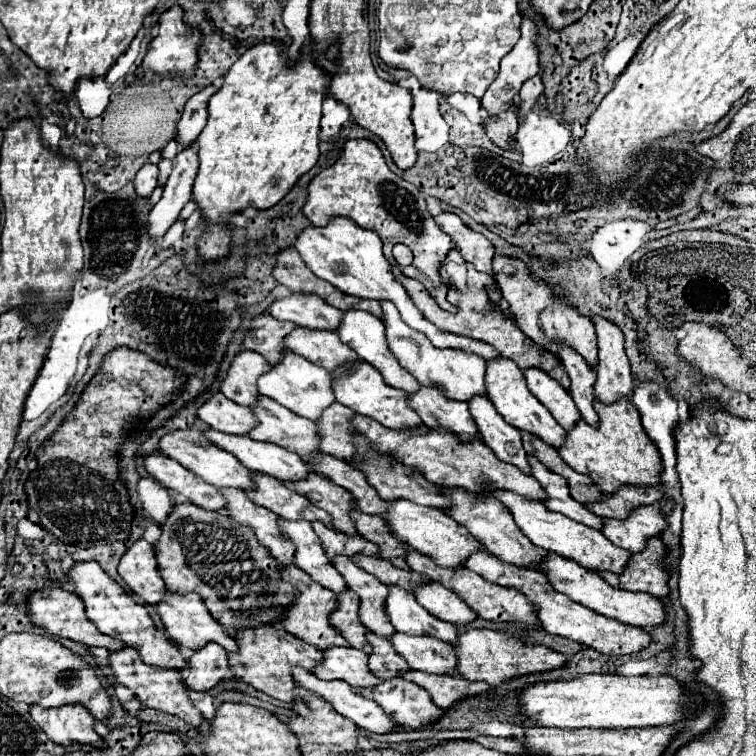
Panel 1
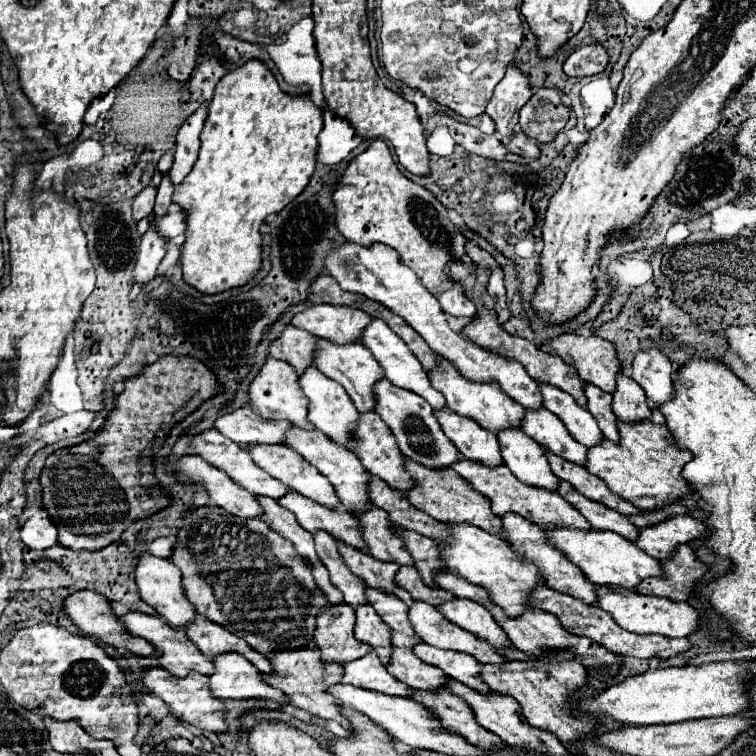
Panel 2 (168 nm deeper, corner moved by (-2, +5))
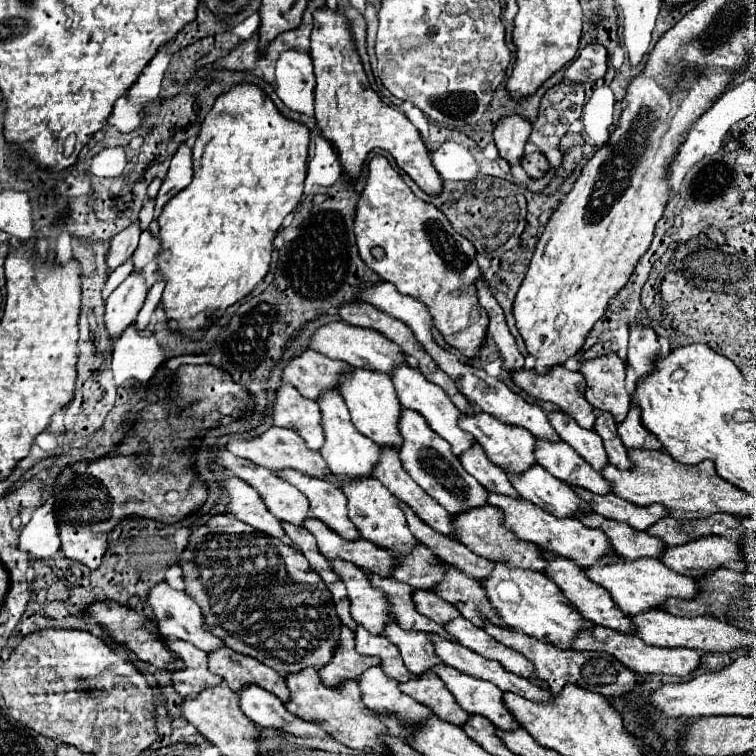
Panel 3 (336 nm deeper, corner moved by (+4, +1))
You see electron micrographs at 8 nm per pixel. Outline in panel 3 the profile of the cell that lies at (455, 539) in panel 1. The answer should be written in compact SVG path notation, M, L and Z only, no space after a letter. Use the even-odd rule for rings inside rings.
M495 563L489 579L481 581L487 589L491 605L503 617L503 621L517 631L523 631L535 639L545 639L559 649L573 649L573 639L581 629L593 629L595 623L587 621L561 593L561 589L539 571L511 569L507 563Z

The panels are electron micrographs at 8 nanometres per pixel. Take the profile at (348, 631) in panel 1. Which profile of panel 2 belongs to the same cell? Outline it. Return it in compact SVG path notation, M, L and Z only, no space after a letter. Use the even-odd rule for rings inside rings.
M367 603L367 605L357 605L355 607L357 613L357 623L355 623L355 637L367 645L371 645L383 665L389 663L389 649L391 649L391 641L389 641L389 627L383 625L381 617L377 615L377 611Z

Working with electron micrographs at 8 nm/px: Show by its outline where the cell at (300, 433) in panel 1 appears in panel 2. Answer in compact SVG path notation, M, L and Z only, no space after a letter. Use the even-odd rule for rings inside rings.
M291 425L291 429L287 429L285 433L285 445L289 445L293 451L297 451L303 459L307 459L321 475L325 475L331 485L335 487L335 493L339 497L339 501L349 509L363 509L369 503L367 497L367 481L369 481L369 473L365 471L365 467L361 467L359 459L345 449L345 445L339 445L335 441L331 441L325 433L321 433L319 429L303 429L297 425Z

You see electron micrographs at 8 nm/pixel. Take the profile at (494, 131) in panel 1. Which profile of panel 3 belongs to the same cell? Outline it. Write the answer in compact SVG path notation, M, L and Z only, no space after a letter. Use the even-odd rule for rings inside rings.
M535 151L535 153L525 155L523 161L521 161L521 167L523 167L523 169L529 173L529 177L533 177L533 179L541 179L541 177L551 169L547 157L545 157L541 151Z

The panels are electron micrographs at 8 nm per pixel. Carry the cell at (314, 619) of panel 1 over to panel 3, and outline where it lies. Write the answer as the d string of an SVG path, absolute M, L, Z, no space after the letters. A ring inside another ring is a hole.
M343 625L339 649L335 651L335 657L331 659L331 663L325 665L323 669L319 669L319 675L321 675L323 685L327 685L329 689L335 689L335 687L343 685L347 679L359 681L361 673L373 665L381 665L381 659L379 657L361 657L355 651L353 631Z

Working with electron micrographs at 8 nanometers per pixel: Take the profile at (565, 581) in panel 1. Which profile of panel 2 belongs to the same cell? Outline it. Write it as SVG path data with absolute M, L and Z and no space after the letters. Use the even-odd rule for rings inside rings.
M595 585L597 605L611 613L615 623L633 633L659 633L665 637L687 637L697 631L699 617L693 607L687 603L675 603L665 597L657 595L641 595L637 591L629 591L625 587L611 587L611 585Z

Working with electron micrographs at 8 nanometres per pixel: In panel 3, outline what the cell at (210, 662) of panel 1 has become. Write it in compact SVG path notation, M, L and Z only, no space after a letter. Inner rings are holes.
M257 685L241 689L239 695L241 711L259 727L279 729L297 737L327 737L327 733L321 727L309 721L299 721L299 717L291 715L273 693L267 693Z

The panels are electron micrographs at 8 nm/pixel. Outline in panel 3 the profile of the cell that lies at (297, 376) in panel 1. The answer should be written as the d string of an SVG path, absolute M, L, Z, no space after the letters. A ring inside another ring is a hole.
M323 393L321 399L317 399L319 407L321 407L321 415L323 415L323 431L325 431L325 445L321 449L323 459L327 461L331 473L335 477L339 477L341 483L345 481L353 481L353 479L361 479L361 477L371 477L373 469L379 463L379 453L381 449L377 445L371 445L371 441L367 441L367 437L363 437L351 423L349 417L349 409L343 401L343 397L339 393Z

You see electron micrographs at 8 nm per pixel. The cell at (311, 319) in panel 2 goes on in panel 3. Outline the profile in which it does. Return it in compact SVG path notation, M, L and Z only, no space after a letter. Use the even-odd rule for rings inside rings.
M343 321L341 323L329 323L329 325L321 327L311 339L311 349L327 355L329 359L345 361L351 367L381 371L381 373L387 373L387 375L391 375L391 371L397 365L407 363L405 351L399 345L395 345L393 341L387 341L387 337L383 337L381 333L371 333L369 329L359 329L359 327L347 325Z

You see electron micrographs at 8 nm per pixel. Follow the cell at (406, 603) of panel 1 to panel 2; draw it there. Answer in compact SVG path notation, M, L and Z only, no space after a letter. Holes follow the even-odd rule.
M413 601L409 607L409 623L413 631L421 637L423 643L435 645L439 649L451 649L451 651L463 651L473 655L481 663L501 663L503 657L497 655L497 651L481 641L479 637L473 637L473 633L463 631L449 619L445 619L437 609L425 601Z

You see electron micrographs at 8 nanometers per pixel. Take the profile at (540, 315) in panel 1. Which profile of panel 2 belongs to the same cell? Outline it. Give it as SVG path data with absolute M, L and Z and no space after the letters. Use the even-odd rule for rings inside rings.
M565 333L547 343L547 349L557 353L579 371L579 377L599 389L613 393L615 371L621 369L613 345L597 335L583 337L579 333Z

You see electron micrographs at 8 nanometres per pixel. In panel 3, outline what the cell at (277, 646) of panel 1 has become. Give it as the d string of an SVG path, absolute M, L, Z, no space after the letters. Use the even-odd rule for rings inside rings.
M303 669L301 673L287 675L287 687L291 691L291 697L285 705L295 717L327 729L331 737L335 737L339 743L351 749L387 753L387 747L383 743L383 737L387 735L387 727L379 721L375 713L371 713L363 705L363 697L357 681L347 681L347 685L341 685L339 689L327 689L319 679L317 669Z

